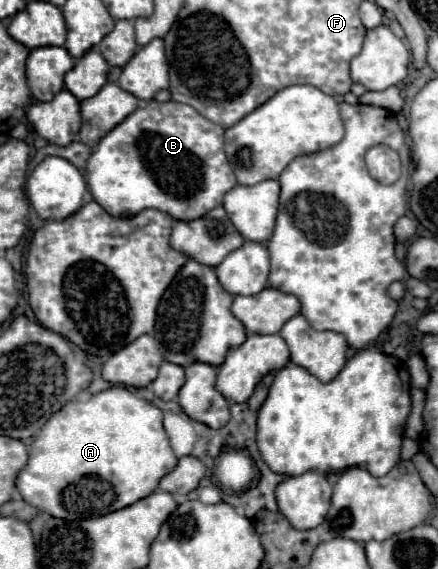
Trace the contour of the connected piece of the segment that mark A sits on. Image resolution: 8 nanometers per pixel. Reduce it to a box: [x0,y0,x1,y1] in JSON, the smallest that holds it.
[17,387,177,521]

